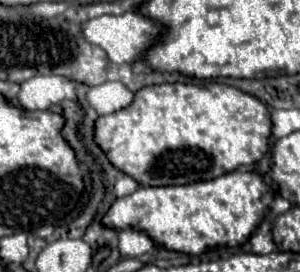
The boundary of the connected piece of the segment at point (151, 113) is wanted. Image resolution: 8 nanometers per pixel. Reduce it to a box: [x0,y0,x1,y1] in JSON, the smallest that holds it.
[96,84,272,186]

